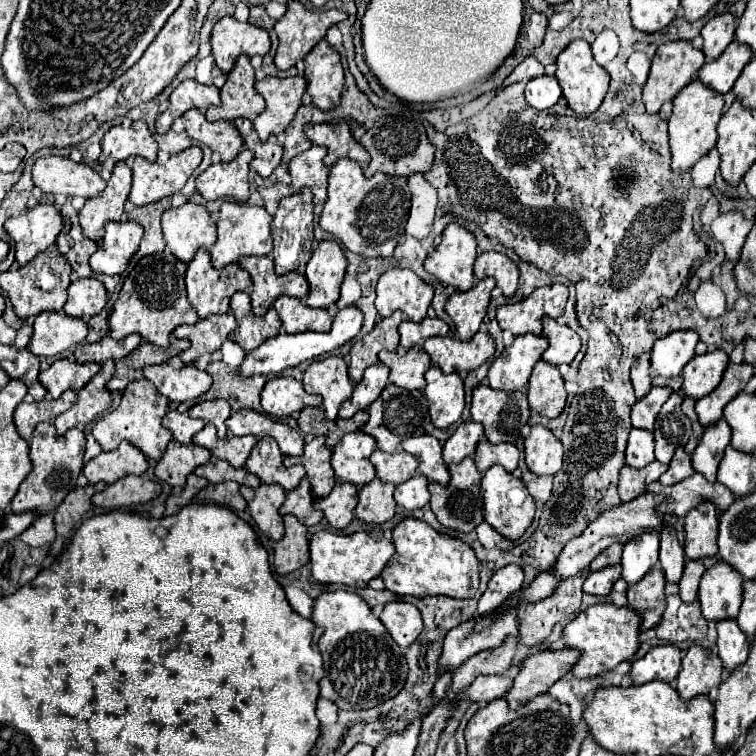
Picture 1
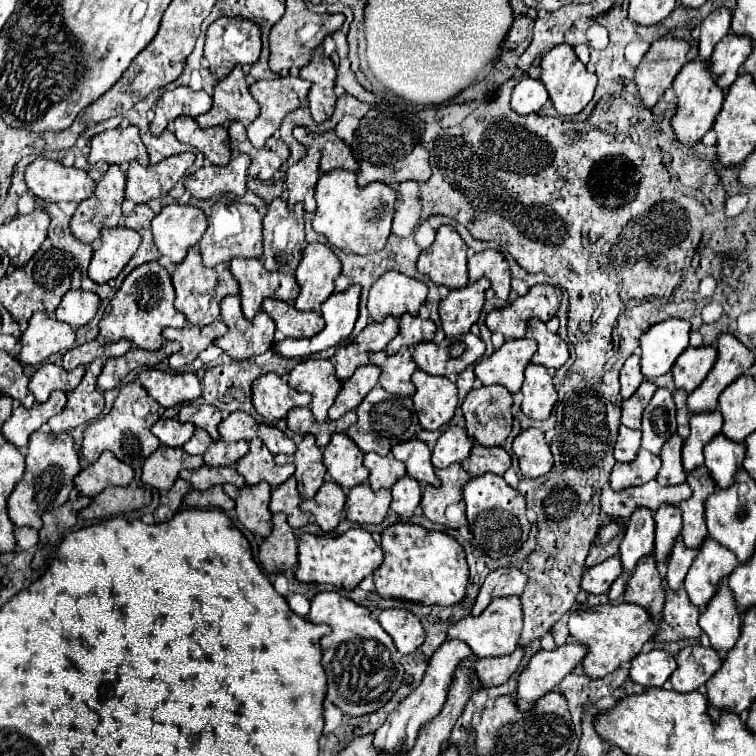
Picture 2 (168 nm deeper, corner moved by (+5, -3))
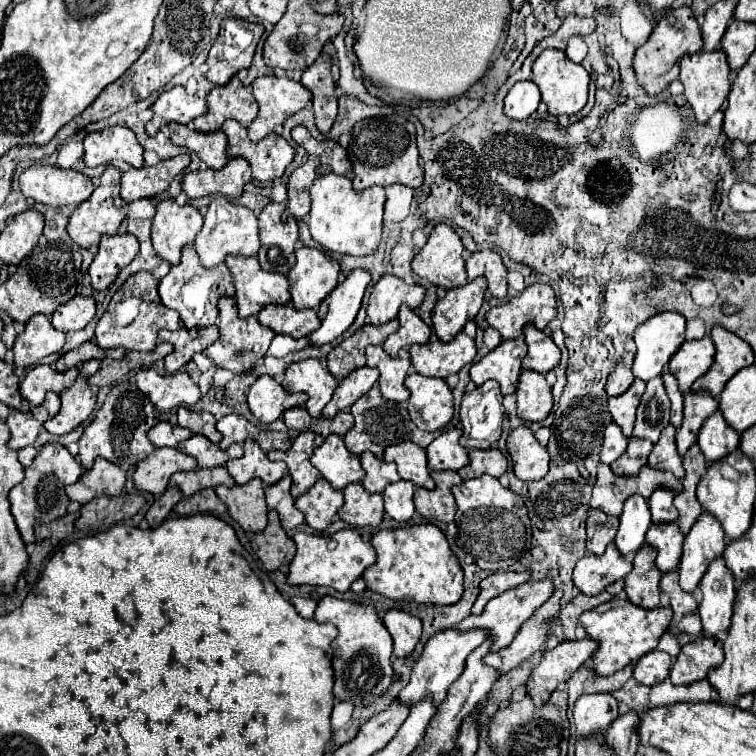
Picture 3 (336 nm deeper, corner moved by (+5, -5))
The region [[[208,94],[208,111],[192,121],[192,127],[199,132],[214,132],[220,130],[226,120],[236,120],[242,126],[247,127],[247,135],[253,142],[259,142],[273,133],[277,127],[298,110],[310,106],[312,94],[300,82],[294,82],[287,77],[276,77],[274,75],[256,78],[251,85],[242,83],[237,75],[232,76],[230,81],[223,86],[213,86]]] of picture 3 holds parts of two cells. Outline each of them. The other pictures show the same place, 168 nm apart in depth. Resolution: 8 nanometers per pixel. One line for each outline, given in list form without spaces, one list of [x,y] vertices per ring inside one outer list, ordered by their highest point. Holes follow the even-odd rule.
[[[237,75],[223,86],[213,86],[208,94],[208,111],[192,121],[199,132],[220,130],[226,120],[236,120],[248,127],[258,114],[259,108],[251,87],[242,83]]]
[[[259,77],[250,87],[259,108],[255,120],[247,127],[247,135],[253,142],[265,139],[284,125],[289,116],[310,106],[313,98],[308,88],[287,77]]]

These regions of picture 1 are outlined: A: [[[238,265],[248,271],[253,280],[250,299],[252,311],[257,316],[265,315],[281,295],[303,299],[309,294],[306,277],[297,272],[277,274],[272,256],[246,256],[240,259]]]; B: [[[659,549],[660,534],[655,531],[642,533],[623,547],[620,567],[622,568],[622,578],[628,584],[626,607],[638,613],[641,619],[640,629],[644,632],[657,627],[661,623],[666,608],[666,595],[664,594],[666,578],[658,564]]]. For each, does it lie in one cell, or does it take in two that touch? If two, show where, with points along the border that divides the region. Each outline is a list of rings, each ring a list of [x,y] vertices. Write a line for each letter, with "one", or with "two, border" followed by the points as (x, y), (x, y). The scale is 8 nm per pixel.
A: one
B: two, border (658, 567), (656, 566), (651, 569), (638, 582), (628, 585)

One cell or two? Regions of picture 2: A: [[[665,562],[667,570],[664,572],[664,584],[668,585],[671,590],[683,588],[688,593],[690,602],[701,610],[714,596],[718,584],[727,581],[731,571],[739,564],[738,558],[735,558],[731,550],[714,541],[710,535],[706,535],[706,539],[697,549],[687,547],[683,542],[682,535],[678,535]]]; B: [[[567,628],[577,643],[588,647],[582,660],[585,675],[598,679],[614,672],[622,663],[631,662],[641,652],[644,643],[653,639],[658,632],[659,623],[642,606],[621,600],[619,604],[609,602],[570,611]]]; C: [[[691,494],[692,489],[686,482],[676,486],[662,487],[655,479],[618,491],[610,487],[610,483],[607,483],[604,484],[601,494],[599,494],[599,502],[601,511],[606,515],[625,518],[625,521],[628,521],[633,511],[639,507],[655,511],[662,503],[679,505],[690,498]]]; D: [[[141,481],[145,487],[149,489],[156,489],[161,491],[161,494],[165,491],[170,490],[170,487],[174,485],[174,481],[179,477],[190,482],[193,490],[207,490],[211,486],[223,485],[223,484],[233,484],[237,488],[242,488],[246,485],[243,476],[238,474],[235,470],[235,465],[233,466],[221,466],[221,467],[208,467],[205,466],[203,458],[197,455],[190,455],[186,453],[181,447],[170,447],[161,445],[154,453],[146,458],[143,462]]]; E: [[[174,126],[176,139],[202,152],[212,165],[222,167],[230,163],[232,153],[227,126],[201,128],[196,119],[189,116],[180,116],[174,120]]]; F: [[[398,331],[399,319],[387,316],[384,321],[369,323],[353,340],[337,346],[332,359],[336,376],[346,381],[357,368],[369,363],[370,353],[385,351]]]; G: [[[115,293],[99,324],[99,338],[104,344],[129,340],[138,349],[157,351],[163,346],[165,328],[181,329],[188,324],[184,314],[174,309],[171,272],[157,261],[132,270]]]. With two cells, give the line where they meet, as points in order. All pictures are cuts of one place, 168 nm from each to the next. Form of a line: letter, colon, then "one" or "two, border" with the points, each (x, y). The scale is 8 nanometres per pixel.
A: two, border (697, 549), (696, 555), (686, 570), (682, 582), (683, 587)
B: one
C: one
D: two, border (204, 465), (195, 469), (182, 469), (178, 474), (179, 476)
E: one
F: one
G: one

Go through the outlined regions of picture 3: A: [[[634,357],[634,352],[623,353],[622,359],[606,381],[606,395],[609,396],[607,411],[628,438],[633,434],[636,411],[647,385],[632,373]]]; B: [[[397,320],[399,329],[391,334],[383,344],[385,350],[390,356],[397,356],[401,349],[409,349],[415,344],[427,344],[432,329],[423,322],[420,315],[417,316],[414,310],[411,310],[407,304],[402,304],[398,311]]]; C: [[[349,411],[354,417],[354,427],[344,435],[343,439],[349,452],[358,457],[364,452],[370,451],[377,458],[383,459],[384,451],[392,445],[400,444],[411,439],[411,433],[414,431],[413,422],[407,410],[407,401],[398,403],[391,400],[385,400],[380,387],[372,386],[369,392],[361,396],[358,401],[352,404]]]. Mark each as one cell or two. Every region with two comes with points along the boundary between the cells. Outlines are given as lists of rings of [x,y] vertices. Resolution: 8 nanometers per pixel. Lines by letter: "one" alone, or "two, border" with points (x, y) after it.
A: two, border (635, 378), (622, 393), (609, 397)
B: one
C: one

